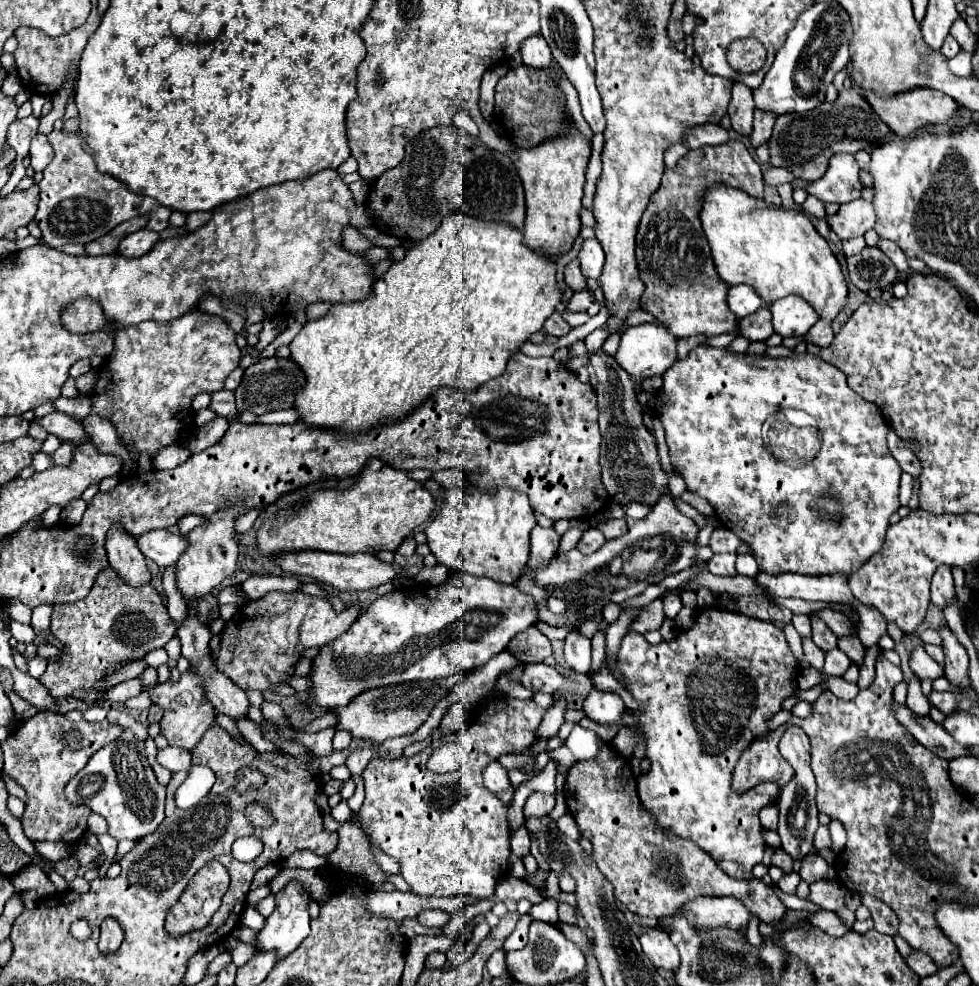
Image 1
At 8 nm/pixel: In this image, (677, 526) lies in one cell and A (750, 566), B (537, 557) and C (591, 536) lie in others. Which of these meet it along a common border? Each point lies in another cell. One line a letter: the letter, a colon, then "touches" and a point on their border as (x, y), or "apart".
A: apart
B: touches (545, 565)
C: touches (592, 552)

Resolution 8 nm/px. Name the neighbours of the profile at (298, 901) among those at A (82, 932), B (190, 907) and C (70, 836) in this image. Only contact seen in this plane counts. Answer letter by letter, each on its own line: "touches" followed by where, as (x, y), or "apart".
A: apart
B: apart
C: apart

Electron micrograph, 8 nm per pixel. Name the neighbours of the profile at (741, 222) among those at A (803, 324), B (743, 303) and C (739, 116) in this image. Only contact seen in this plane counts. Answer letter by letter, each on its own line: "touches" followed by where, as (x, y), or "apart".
A: touches (803, 300)
B: touches (751, 288)
C: apart

